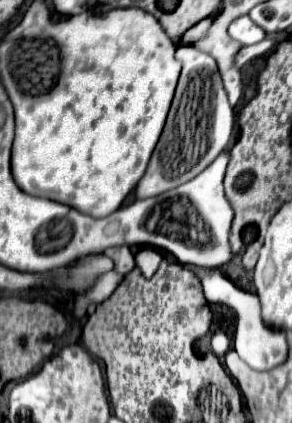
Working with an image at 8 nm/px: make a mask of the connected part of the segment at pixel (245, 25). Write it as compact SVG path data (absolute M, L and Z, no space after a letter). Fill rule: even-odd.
M241 16L235 22L231 22L229 26L229 36L237 42L241 42L243 46L251 46L257 44L261 40L265 40L265 32L249 18L249 16Z

